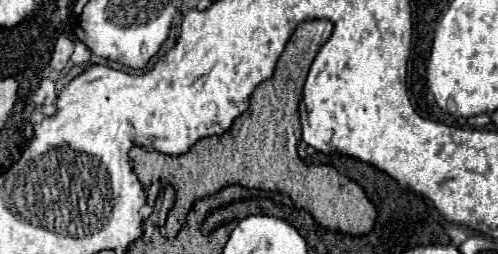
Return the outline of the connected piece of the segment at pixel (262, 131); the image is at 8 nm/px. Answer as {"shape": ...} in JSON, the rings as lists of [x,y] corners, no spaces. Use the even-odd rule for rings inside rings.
{"shape":[[[329,20],[301,22],[289,38],[281,58],[277,60],[275,74],[255,88],[249,100],[249,108],[233,122],[227,132],[201,138],[189,152],[179,156],[148,151],[141,146],[131,148],[129,156],[135,162],[135,174],[145,188],[158,181],[173,184],[175,188],[177,200],[165,223],[168,238],[178,234],[196,201],[219,192],[229,184],[287,194],[297,208],[307,210],[325,228],[351,236],[363,236],[371,232],[375,224],[375,206],[367,200],[363,188],[347,176],[339,176],[333,166],[305,164],[297,151],[301,140],[301,90],[317,50],[329,40],[331,32],[333,22]]]}

